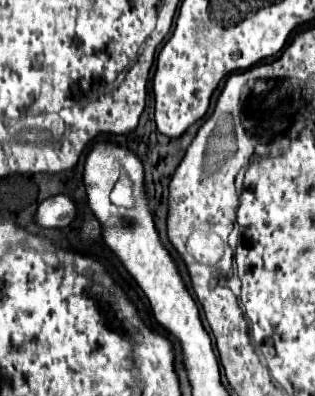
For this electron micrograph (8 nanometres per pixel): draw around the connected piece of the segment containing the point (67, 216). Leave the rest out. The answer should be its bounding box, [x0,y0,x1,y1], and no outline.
[33,195,75,229]

